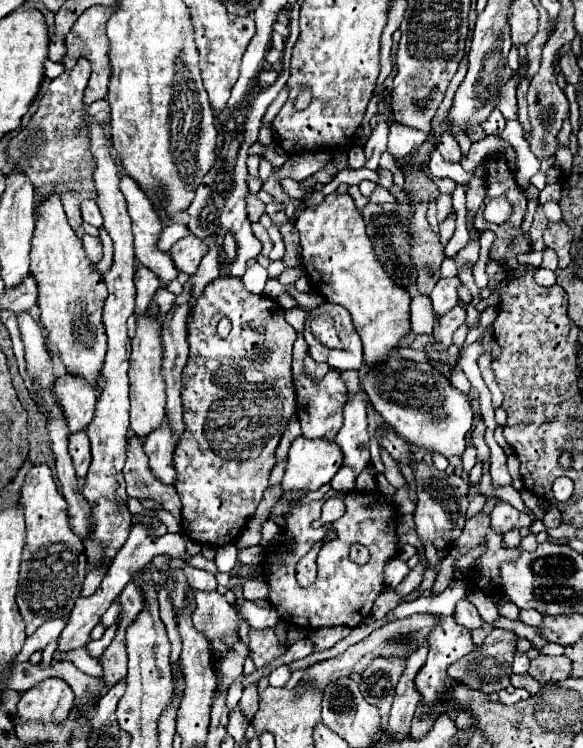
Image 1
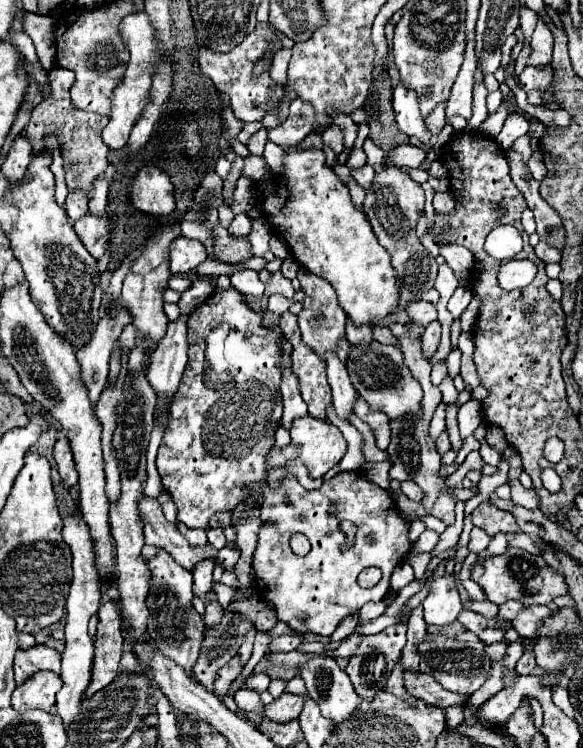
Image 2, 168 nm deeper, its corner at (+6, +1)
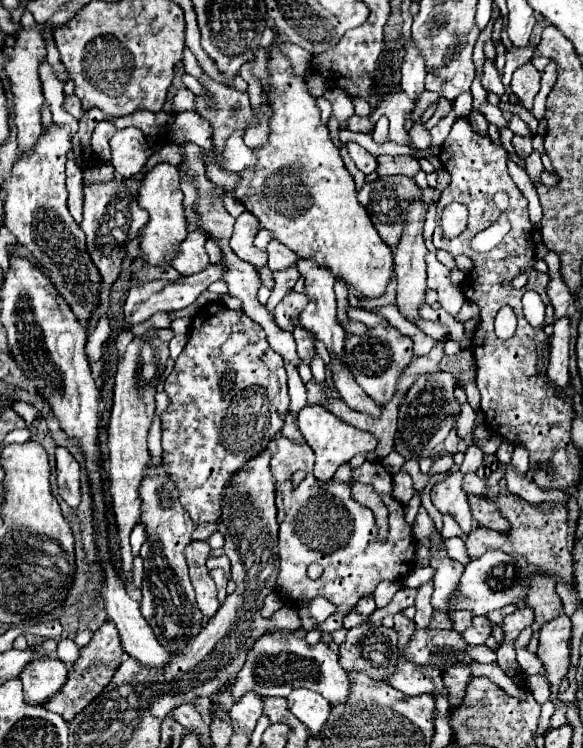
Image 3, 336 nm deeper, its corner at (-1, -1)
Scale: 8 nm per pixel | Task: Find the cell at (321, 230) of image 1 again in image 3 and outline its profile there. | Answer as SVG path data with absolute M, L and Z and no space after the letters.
M272 52L272 94L268 102L272 104L270 118L270 140L266 146L256 148L258 166L256 170L242 172L242 180L234 190L234 198L240 200L248 212L252 212L260 226L270 230L274 238L286 244L302 258L310 258L320 266L326 266L336 280L344 280L348 288L366 298L380 298L386 292L388 282L394 276L394 252L380 240L368 212L356 200L354 178L346 170L336 144L328 128L320 122L320 110L316 98L310 96L304 78L298 78L288 68L288 62L280 52Z

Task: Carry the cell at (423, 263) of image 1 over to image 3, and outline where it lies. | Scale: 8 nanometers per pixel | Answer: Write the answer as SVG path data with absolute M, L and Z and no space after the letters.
M396 174L396 176L382 176L374 182L366 182L362 186L362 194L358 192L358 202L364 204L364 208L368 210L370 214L370 220L374 222L380 238L392 248L396 250L398 242L400 242L400 236L408 224L408 208L414 200L420 200L422 198L422 190L420 186L414 182L414 178L408 178L408 176L402 176L402 174Z

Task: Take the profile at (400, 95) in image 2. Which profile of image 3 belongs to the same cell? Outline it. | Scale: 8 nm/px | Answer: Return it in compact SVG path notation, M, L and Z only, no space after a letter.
M408 48L402 64L402 90L416 102L416 98L424 92L424 78L426 78L426 68L424 60L420 60L420 54L412 48Z

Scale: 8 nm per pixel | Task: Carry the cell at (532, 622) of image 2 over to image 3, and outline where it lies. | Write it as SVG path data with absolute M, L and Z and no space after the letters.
M520 606L514 614L510 614L508 618L504 618L504 622L502 622L502 630L504 630L504 636L506 636L504 640L508 644L512 644L520 636L520 632L524 628L532 626L532 622L534 622L532 608L530 606Z

